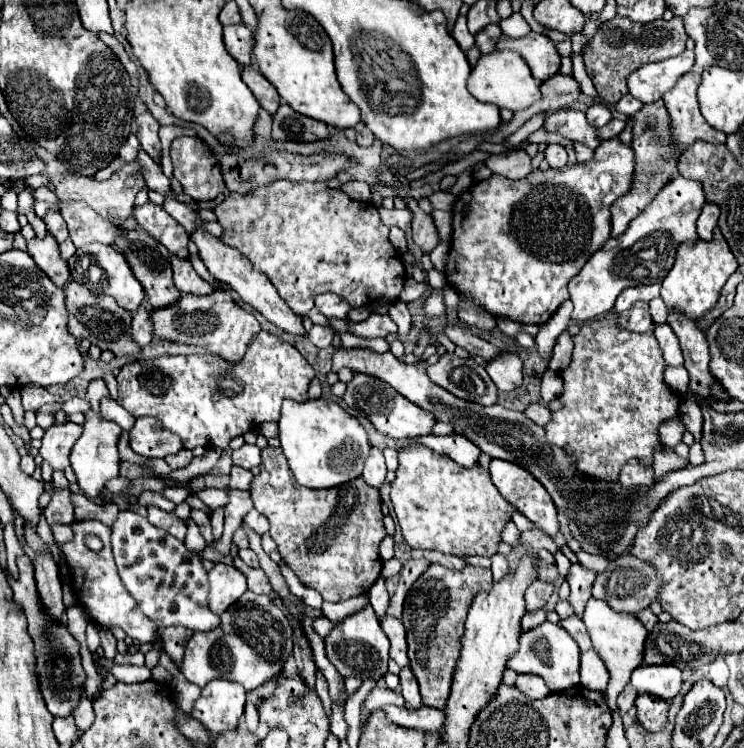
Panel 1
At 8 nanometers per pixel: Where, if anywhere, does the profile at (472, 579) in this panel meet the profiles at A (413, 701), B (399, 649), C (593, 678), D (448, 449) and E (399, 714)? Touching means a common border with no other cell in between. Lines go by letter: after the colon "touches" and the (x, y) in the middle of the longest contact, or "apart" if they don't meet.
A: touches (417, 683)
B: touches (406, 640)
C: apart
D: apart
E: touches (433, 708)

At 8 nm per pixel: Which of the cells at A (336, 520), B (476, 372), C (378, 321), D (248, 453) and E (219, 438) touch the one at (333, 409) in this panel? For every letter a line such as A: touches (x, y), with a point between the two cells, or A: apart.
A: touches (307, 486)
B: apart
C: apart
D: apart
E: touches (289, 399)

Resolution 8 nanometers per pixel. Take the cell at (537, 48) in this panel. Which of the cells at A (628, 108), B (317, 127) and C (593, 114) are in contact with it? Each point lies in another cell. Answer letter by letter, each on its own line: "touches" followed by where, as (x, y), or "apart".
A: apart
B: apart
C: apart

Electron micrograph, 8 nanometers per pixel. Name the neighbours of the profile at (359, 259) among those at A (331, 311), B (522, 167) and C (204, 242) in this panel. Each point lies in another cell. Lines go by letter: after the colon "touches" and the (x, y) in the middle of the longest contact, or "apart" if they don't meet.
A: touches (336, 294)
B: apart
C: touches (263, 273)

